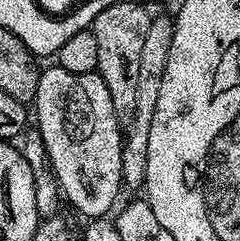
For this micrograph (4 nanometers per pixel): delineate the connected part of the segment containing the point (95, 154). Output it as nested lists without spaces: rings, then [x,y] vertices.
[[[51,64],[38,76],[36,96],[32,110],[38,113],[36,128],[42,134],[42,143],[46,146],[46,155],[51,169],[54,171],[59,189],[66,198],[83,214],[83,219],[105,218],[115,209],[114,201],[124,187],[122,177],[122,144],[124,126],[119,122],[112,108],[112,96],[97,73],[77,74],[68,72],[64,67]]]

